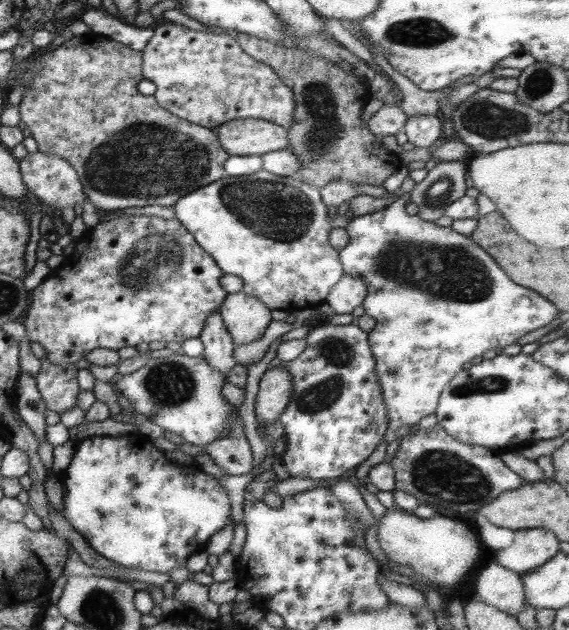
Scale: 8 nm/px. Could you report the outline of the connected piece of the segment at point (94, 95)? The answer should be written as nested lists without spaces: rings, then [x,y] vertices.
[[[90,31],[78,36],[71,35],[70,39],[67,39],[50,52],[43,54],[37,60],[31,62],[31,64],[28,64],[27,67],[33,67],[35,64],[39,65],[39,69],[41,70],[31,78],[25,94],[23,94],[17,105],[20,120],[27,126],[30,136],[37,144],[38,151],[41,153],[52,153],[52,155],[64,159],[75,170],[79,183],[81,183],[81,188],[83,188],[83,194],[85,194],[86,199],[100,213],[111,213],[113,210],[150,205],[171,207],[183,195],[193,193],[196,189],[209,185],[209,183],[215,182],[225,176],[223,164],[225,164],[225,160],[229,155],[219,145],[214,131],[192,124],[169,113],[166,109],[161,109],[153,96],[144,96],[139,93],[137,83],[143,79],[141,52],[129,49],[126,45],[113,41],[107,36],[93,34]]]

